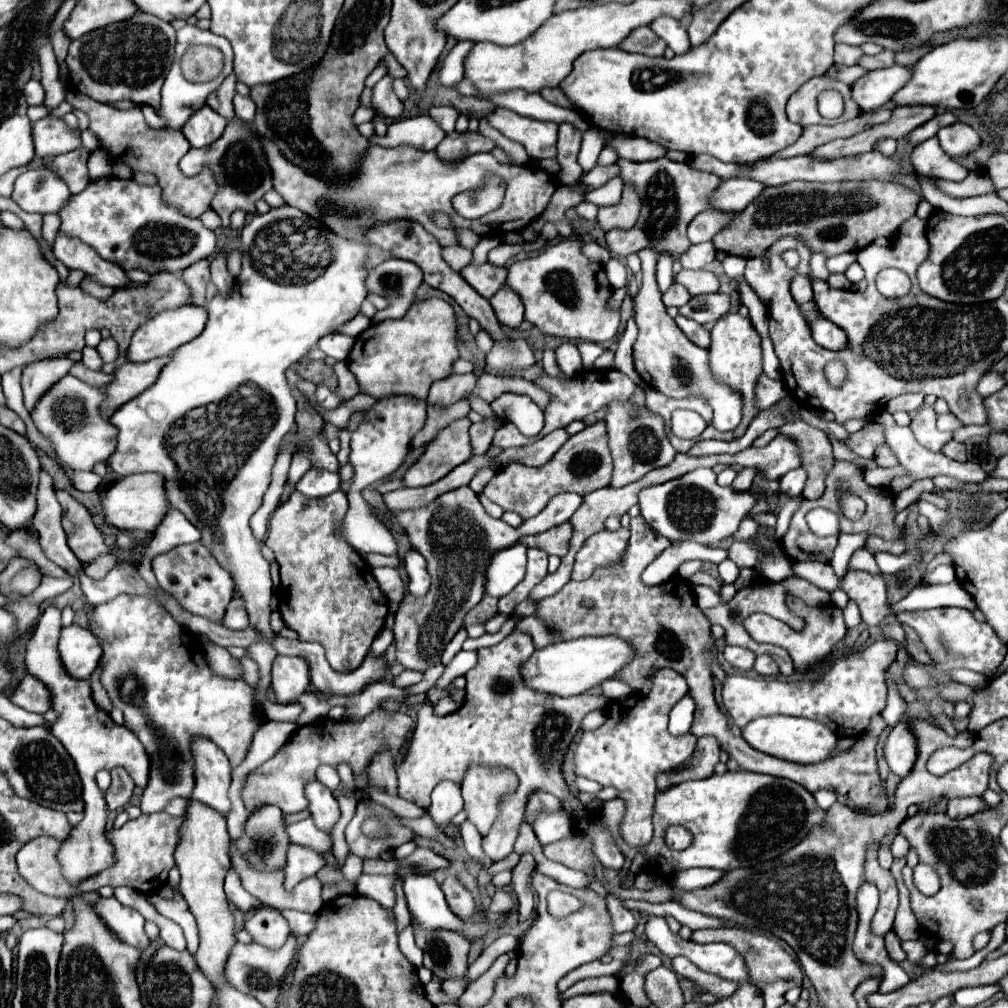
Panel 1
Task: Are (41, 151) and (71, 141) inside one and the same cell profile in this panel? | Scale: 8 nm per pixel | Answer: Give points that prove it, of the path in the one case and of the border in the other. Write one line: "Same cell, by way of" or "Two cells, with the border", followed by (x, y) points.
Same cell, by way of (56, 145)

